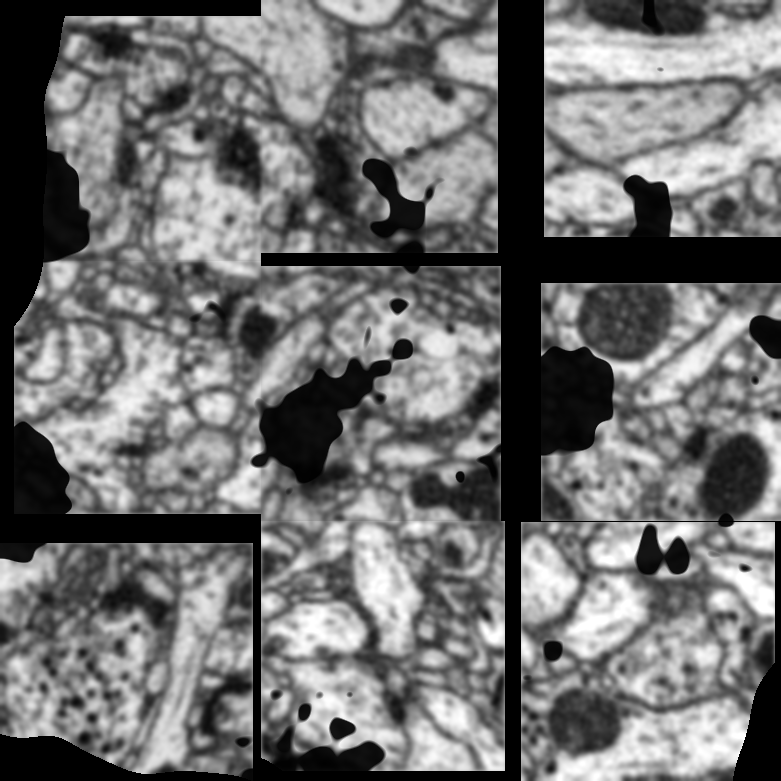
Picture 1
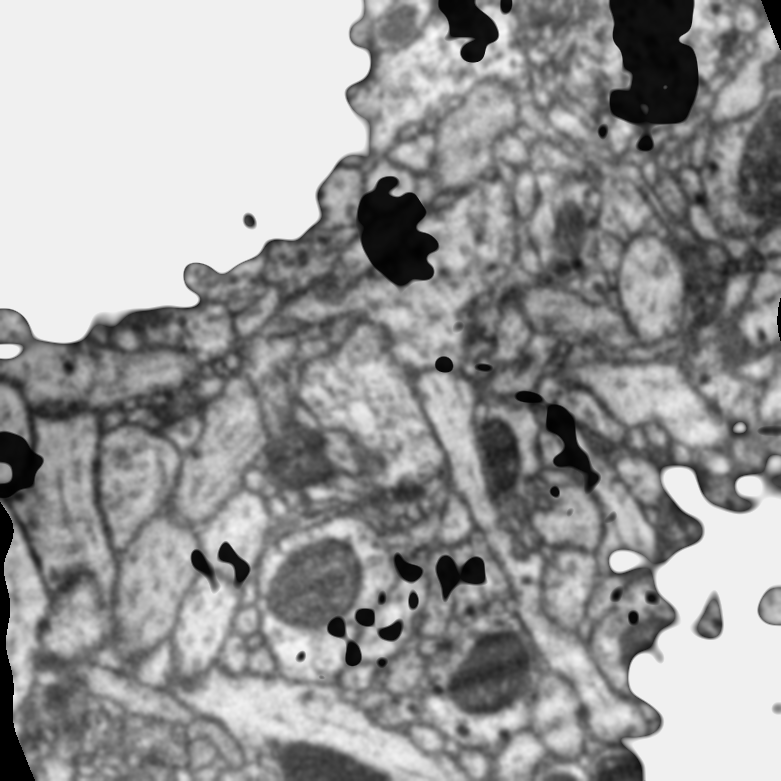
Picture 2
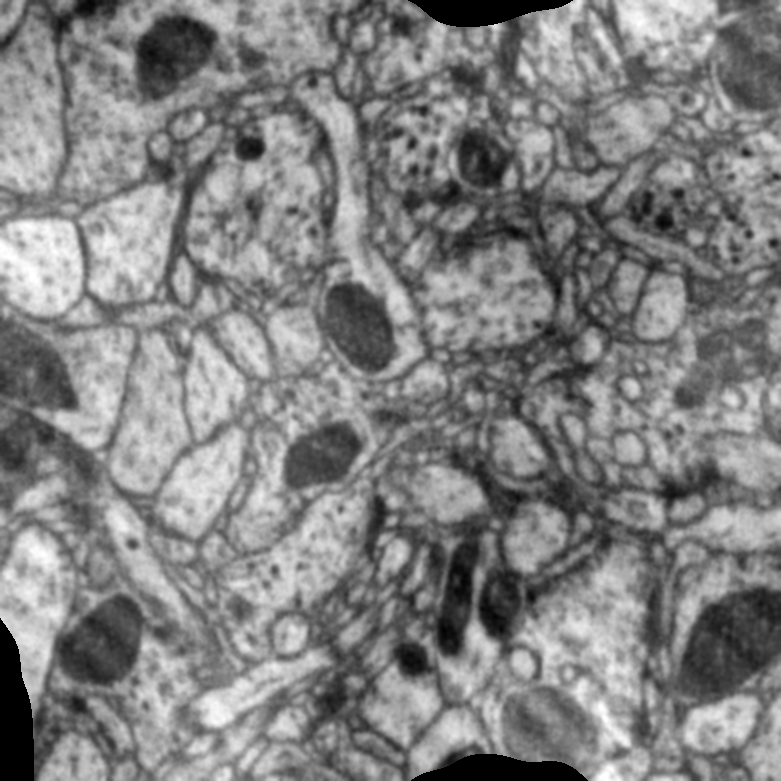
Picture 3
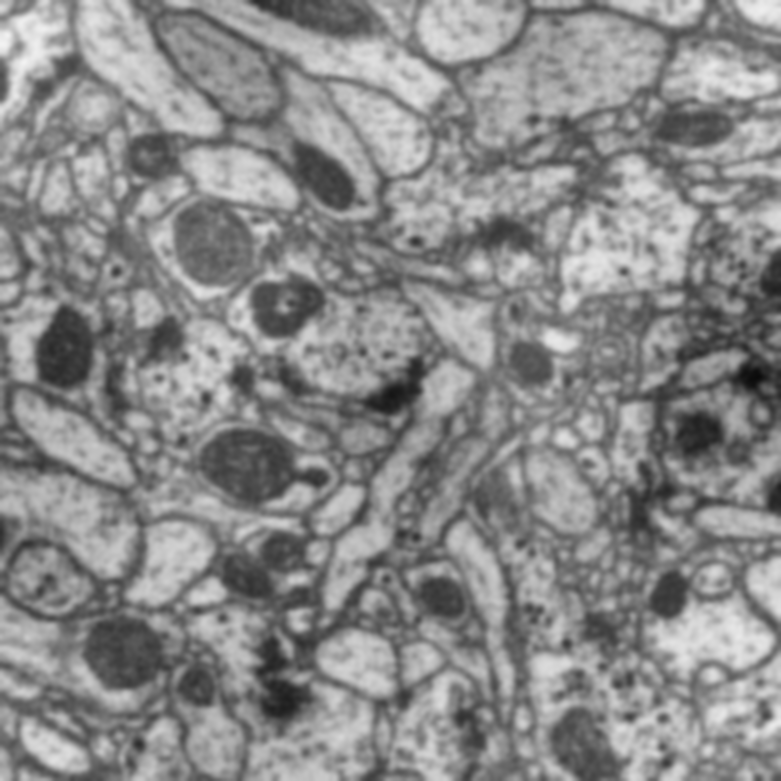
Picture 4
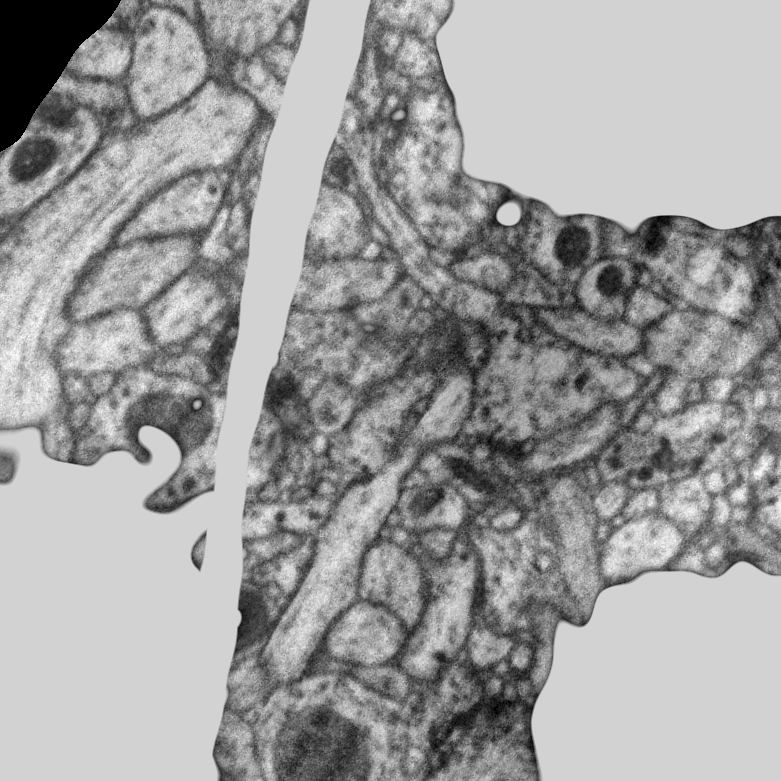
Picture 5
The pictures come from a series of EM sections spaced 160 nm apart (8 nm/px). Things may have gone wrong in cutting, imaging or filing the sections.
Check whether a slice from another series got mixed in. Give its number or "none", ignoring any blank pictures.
none

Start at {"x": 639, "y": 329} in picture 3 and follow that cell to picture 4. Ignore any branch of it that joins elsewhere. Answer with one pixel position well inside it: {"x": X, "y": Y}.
{"x": 362, "y": 660}

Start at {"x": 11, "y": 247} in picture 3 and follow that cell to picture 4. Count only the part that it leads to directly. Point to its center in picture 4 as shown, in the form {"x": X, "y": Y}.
{"x": 475, "y": 13}

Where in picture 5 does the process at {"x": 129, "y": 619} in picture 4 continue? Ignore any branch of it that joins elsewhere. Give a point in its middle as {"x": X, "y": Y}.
{"x": 500, "y": 774}

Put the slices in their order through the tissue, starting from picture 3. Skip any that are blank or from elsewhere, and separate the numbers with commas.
3, 5, 2, 1, 4

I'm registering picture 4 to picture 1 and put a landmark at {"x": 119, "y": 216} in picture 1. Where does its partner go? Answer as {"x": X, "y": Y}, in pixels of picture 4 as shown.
{"x": 717, "y": 265}

